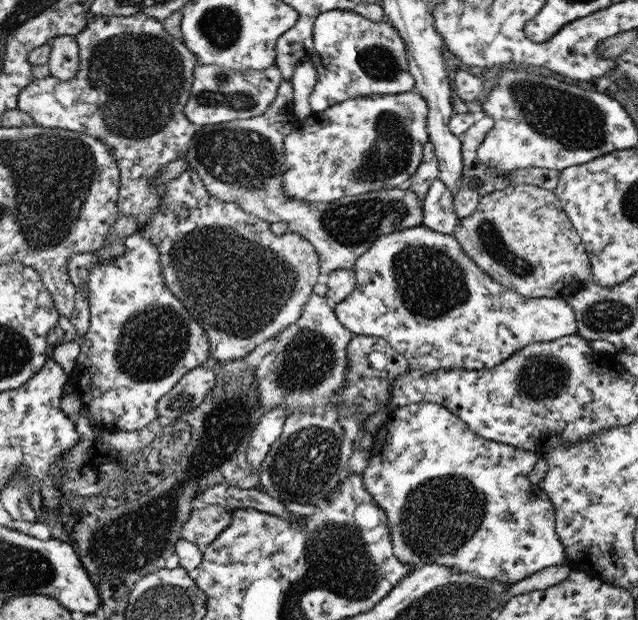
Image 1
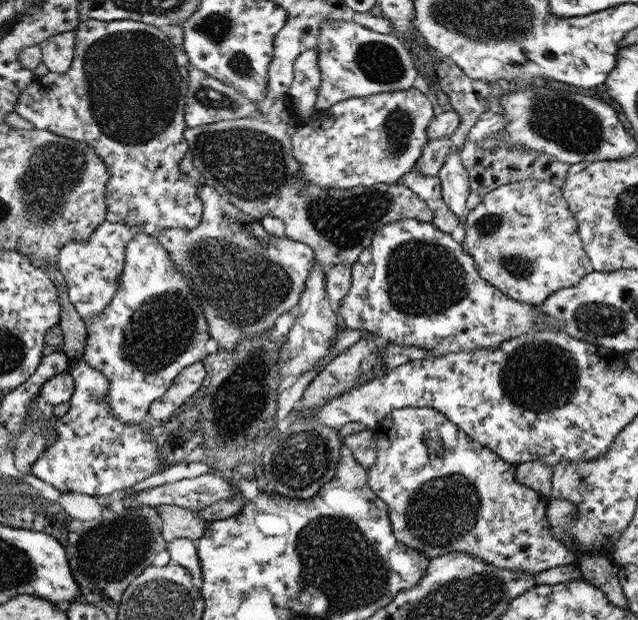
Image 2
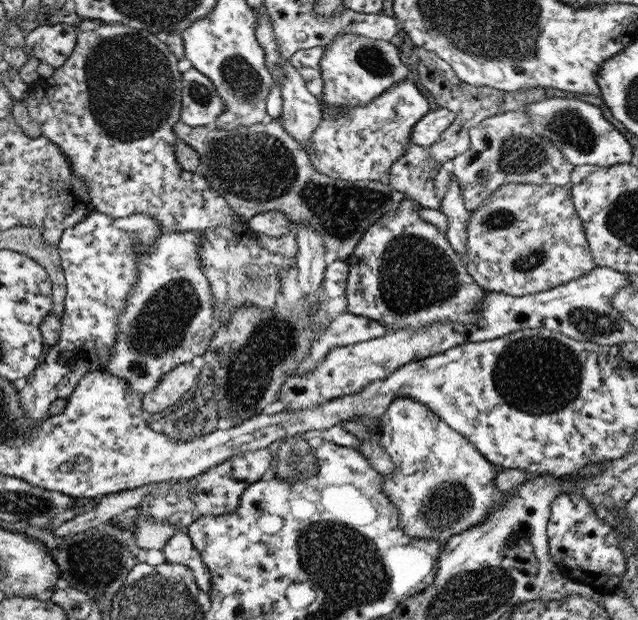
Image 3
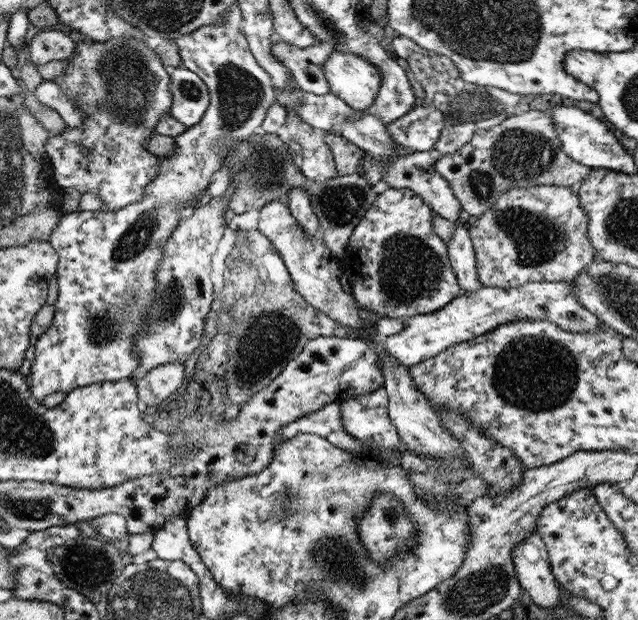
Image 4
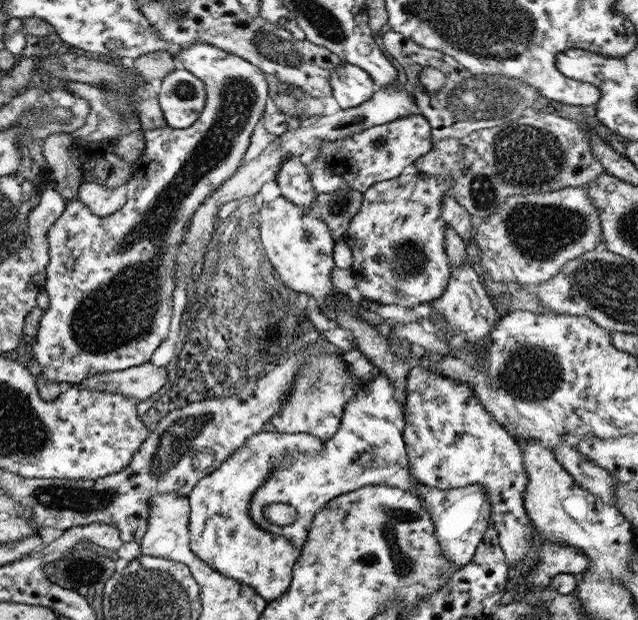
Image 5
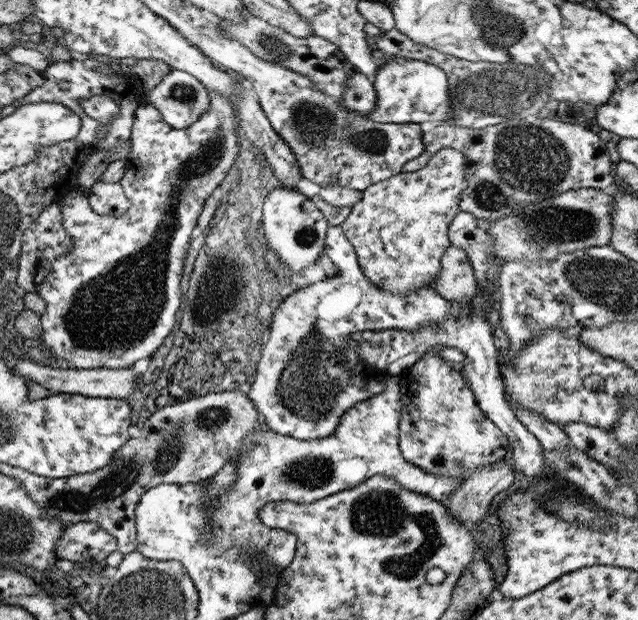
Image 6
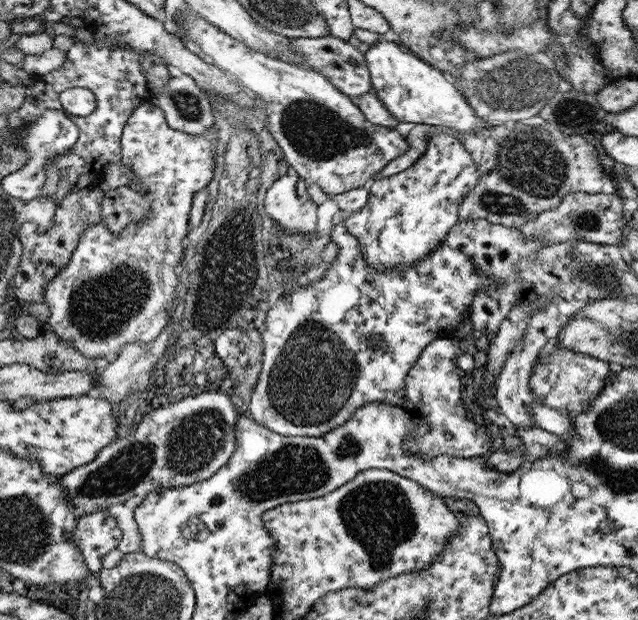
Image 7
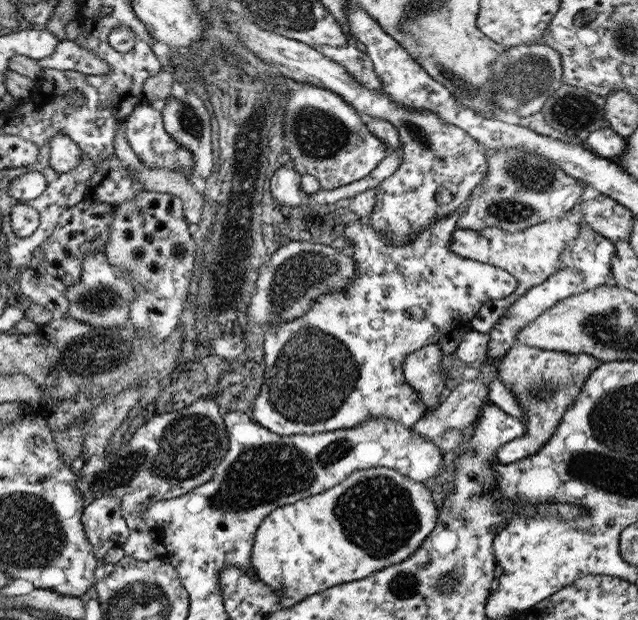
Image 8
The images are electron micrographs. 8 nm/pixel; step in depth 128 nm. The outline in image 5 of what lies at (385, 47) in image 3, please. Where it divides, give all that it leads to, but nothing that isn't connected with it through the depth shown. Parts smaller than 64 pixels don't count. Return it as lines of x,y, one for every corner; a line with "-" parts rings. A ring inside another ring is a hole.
342,61
329,71
331,96
339,108
357,106
375,92
376,86
371,77
358,66

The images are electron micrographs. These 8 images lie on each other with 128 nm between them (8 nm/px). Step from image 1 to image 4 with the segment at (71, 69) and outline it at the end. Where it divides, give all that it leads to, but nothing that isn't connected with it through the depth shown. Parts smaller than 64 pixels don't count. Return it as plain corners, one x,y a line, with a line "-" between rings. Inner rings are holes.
45,28
29,39
29,60
36,66
70,57
75,42
61,30

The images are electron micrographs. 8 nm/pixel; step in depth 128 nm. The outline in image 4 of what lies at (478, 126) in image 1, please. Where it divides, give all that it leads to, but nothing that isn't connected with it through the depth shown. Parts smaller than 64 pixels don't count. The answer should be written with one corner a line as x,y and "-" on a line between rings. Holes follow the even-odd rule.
529,110
519,115
511,114
497,125
488,129
476,129
473,136
454,154
444,155
434,163
436,172
448,183
461,210
470,216
484,214
503,190
509,188
531,188
535,186
563,186
574,188
589,173
587,166
579,165
568,158
561,150
559,138
555,134
551,118
544,112

